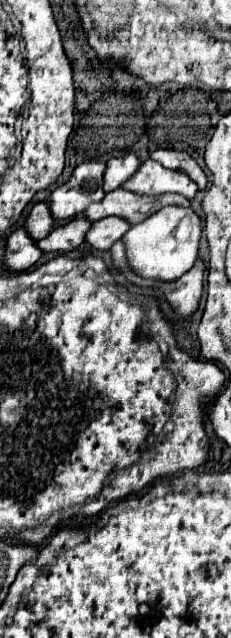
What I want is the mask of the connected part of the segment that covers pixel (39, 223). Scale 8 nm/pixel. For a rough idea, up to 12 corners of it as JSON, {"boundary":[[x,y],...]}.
{"boundary":[[35,203],[23,227],[35,241],[53,229],[47,203]]}

